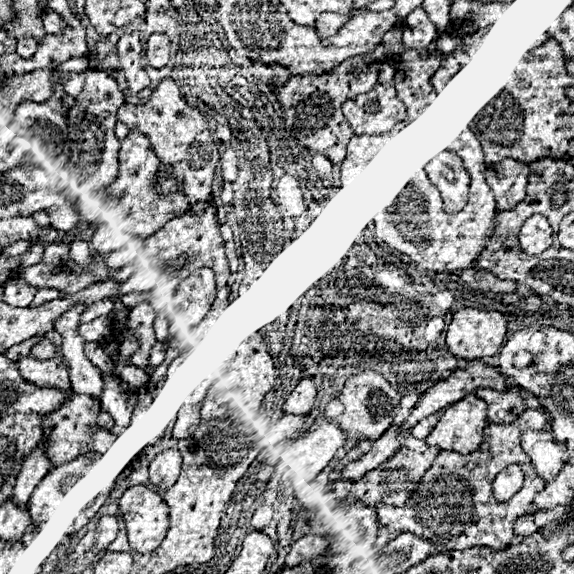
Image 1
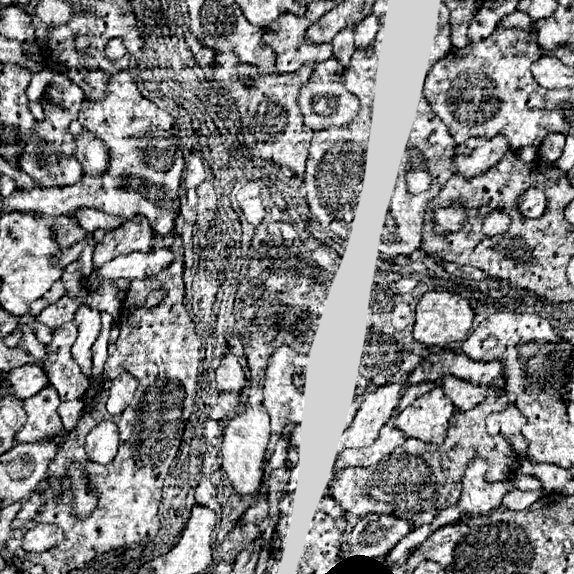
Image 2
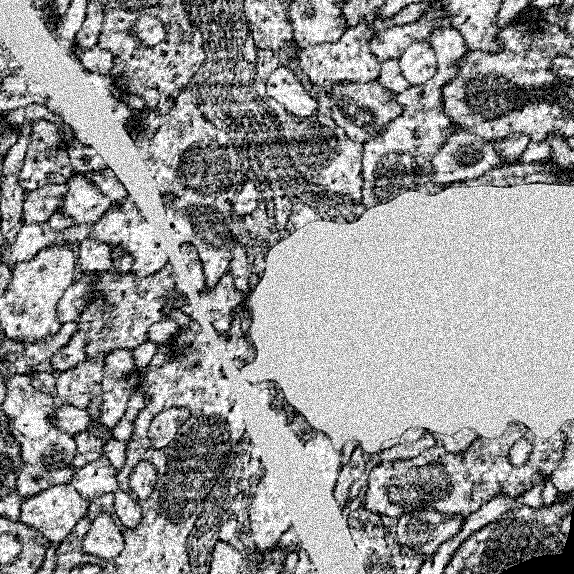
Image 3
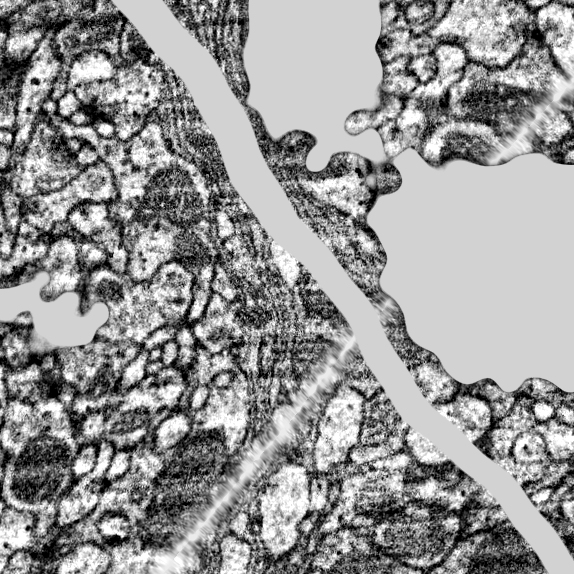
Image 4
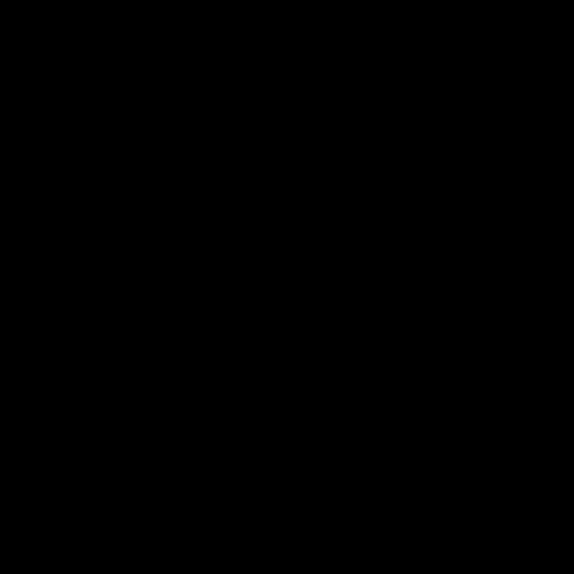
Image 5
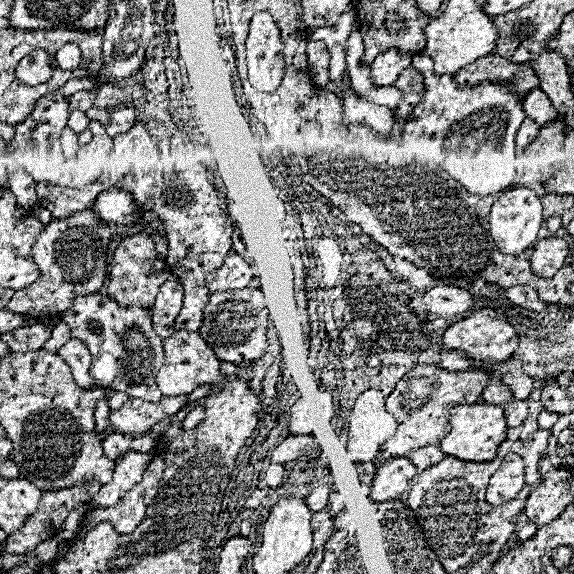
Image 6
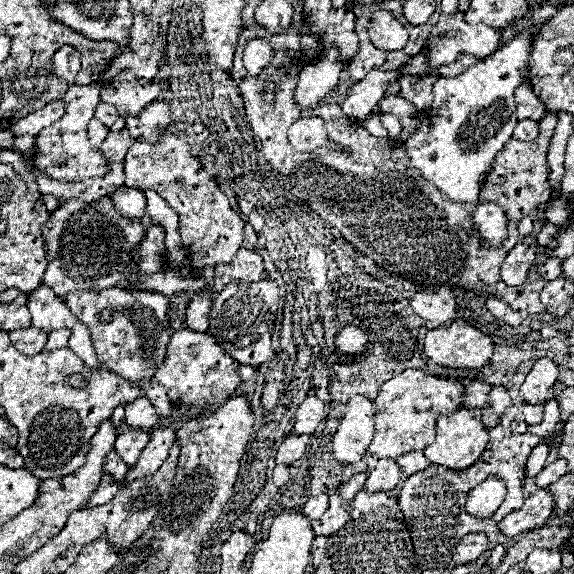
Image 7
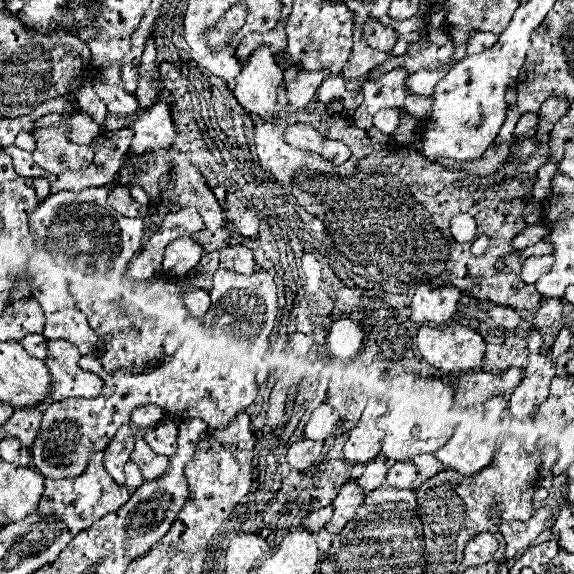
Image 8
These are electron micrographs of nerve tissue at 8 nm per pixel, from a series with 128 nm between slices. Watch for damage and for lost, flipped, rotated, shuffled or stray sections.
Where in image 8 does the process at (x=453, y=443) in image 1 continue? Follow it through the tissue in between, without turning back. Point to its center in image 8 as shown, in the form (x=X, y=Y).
(x=469, y=451)

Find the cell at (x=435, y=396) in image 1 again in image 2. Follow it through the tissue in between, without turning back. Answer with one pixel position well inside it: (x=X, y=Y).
(x=434, y=368)

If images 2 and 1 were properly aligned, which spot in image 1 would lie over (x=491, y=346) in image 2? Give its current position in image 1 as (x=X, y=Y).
(x=523, y=362)

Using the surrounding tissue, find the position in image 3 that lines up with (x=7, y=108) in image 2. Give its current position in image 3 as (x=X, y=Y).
(x=37, y=148)

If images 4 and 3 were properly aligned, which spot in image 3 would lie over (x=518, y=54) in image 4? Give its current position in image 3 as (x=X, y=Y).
(x=530, y=46)

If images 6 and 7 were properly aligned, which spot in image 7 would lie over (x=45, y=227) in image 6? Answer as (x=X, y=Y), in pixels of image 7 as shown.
(x=53, y=223)

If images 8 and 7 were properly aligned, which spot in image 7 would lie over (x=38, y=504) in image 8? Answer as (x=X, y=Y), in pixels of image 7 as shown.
(x=29, y=501)

